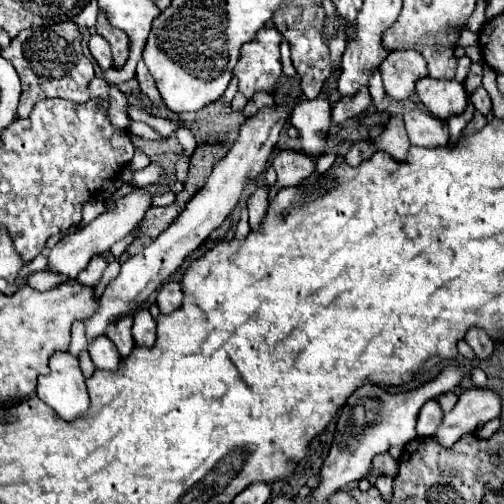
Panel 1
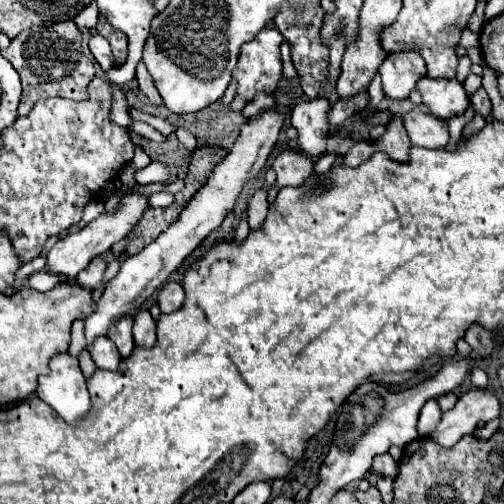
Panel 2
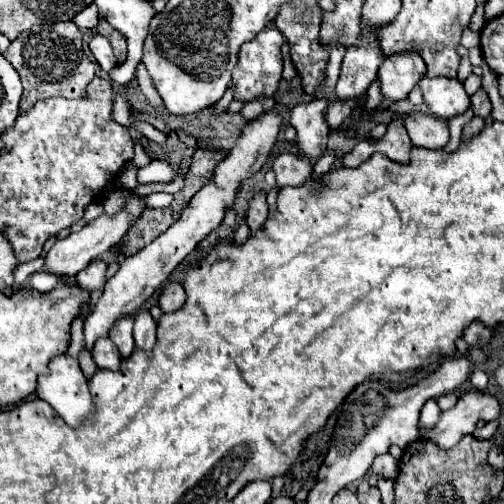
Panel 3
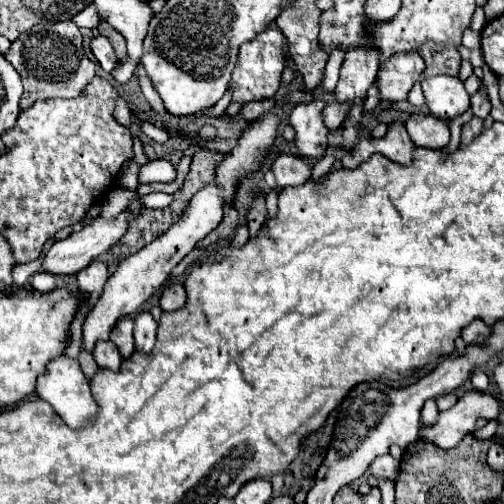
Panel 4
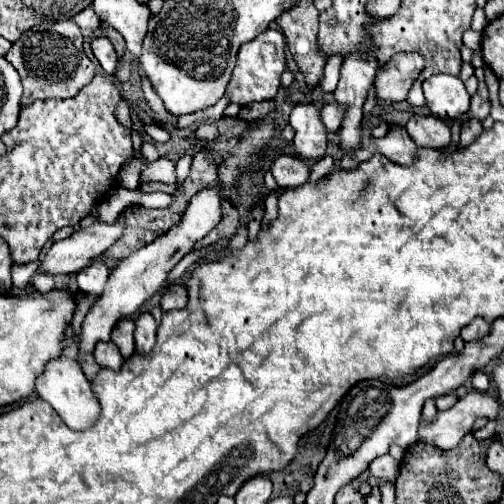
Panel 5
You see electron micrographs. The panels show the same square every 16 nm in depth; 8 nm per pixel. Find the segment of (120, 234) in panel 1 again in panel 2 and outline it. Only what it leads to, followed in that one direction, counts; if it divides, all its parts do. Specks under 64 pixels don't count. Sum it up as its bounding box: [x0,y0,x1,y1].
[46,192,148,278]

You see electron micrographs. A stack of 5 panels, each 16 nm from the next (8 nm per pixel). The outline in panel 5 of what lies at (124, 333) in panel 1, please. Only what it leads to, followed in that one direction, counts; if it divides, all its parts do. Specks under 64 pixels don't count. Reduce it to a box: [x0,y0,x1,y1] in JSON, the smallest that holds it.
[110,318,134,358]

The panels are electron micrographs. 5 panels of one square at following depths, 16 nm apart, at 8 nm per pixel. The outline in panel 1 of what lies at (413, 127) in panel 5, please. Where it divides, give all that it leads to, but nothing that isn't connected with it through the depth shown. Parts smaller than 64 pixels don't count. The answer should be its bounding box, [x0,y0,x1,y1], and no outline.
[404,108,448,148]

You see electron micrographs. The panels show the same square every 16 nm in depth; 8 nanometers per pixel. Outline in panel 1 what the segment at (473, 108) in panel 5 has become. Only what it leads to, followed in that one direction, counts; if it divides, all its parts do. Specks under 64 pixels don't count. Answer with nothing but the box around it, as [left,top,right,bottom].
[470,86,492,114]

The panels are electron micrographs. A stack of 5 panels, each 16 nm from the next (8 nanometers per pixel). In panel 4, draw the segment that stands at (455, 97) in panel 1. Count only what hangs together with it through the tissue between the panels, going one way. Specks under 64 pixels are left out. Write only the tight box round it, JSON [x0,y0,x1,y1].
[420,76,470,120]

